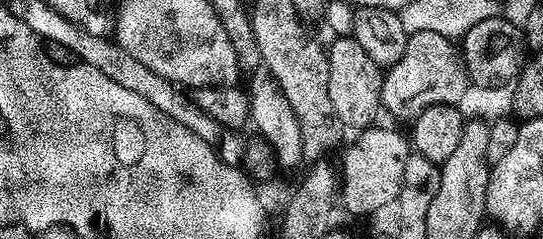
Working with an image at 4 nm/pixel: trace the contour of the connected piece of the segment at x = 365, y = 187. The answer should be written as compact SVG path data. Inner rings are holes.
M373 126L365 128L360 136L344 152L344 161L338 164L338 200L344 203L344 208L352 216L372 216L383 210L387 204L395 205L399 198L399 188L402 186L403 170L410 159L410 140L407 135L395 132L392 128Z

